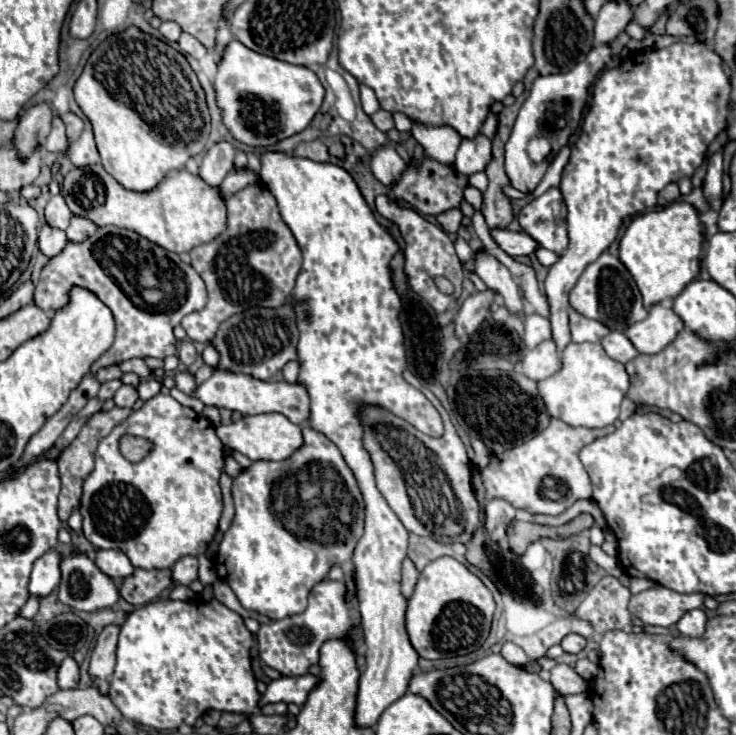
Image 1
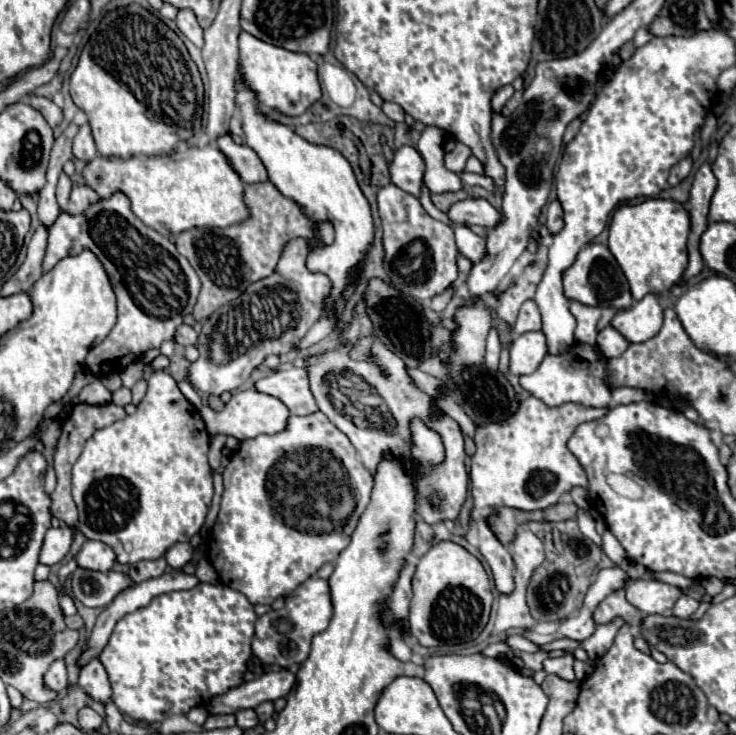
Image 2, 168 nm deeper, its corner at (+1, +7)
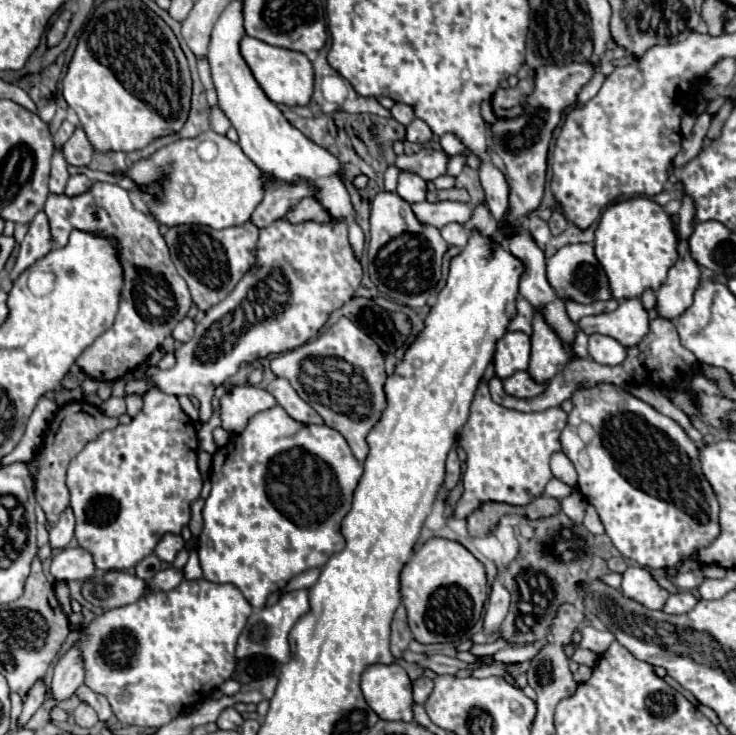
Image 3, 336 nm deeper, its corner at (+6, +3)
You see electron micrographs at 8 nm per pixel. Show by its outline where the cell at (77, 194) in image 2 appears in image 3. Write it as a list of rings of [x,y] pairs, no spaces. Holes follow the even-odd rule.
[[[72,175],[68,185],[66,185],[66,195],[68,197],[78,197],[78,195],[86,193],[90,187],[92,187],[90,179],[86,179],[84,175]]]

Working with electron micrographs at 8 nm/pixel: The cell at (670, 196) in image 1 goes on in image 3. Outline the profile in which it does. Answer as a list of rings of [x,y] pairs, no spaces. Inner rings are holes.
[[[706,113],[698,115],[692,133],[690,133],[688,137],[682,139],[682,149],[680,149],[680,153],[678,153],[678,155],[674,157],[674,161],[672,161],[674,171],[682,169],[688,161],[692,161],[692,159],[700,153],[700,149],[702,149],[702,141],[704,141],[706,131],[708,131],[708,125],[710,125],[710,119],[712,119],[712,117],[706,115]]]

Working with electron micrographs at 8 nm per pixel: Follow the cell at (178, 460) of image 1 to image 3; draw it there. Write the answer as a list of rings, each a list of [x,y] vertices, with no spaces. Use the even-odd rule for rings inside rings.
[[[152,383],[144,395],[142,411],[128,425],[118,425],[116,429],[100,433],[70,461],[66,485],[70,489],[70,507],[76,515],[76,539],[94,555],[94,565],[98,569],[130,569],[154,553],[162,535],[180,535],[190,523],[190,505],[202,491],[196,455],[198,437],[192,419],[182,411],[174,395],[164,393]]]

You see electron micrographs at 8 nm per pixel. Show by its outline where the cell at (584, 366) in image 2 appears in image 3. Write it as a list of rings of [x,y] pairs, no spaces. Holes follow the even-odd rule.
[[[518,371],[512,377],[504,379],[502,383],[504,383],[504,391],[508,395],[524,397],[524,399],[526,397],[538,397],[538,395],[542,395],[548,389],[548,381],[544,381],[544,383],[534,381],[528,371]]]

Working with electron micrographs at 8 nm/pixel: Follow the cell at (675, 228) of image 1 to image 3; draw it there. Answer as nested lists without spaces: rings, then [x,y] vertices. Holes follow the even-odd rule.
[[[648,197],[618,201],[602,213],[594,241],[596,257],[602,263],[616,301],[642,297],[646,289],[658,291],[670,267],[678,261],[678,237],[672,217]]]

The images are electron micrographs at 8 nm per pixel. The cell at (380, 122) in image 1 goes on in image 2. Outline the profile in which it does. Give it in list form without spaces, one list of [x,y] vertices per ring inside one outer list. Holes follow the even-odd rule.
[[[387,101],[387,103],[383,103],[383,107],[381,107],[381,109],[385,111],[385,115],[387,115],[387,117],[391,117],[391,119],[393,119],[393,121],[397,121],[397,123],[405,119],[405,111],[403,111],[397,103],[389,103],[389,101]]]

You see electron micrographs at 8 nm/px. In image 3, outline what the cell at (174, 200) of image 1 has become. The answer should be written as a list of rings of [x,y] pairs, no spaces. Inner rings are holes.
[[[212,129],[208,133],[202,133],[196,139],[180,139],[172,145],[162,147],[160,151],[156,151],[154,155],[136,161],[130,169],[126,171],[114,171],[114,175],[126,175],[128,179],[132,179],[136,183],[136,191],[142,197],[142,201],[148,207],[148,213],[166,227],[176,227],[176,225],[208,225],[212,229],[226,229],[226,227],[236,227],[236,225],[244,225],[252,211],[256,209],[256,205],[262,201],[262,171],[244,155],[244,151],[240,149],[238,143],[232,143],[230,139],[226,139],[224,135],[214,133]],[[204,143],[212,143],[214,151],[212,157],[206,159],[206,155],[200,153],[200,149],[204,147]],[[158,183],[158,191],[156,195],[140,189],[144,185],[152,185]]]

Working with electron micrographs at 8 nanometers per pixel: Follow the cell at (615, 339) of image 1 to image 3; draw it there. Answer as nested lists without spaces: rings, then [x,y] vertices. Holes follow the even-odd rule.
[[[590,335],[590,341],[588,341],[588,351],[590,351],[590,357],[596,361],[596,363],[602,363],[602,365],[618,365],[626,359],[626,349],[624,345],[620,345],[616,339],[612,337],[606,337],[606,335]]]

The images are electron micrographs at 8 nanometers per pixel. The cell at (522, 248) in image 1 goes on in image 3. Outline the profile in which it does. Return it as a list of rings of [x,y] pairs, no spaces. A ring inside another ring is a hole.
[[[442,201],[442,203],[414,203],[414,213],[422,223],[430,223],[442,229],[448,223],[466,223],[472,217],[472,207],[460,201]]]

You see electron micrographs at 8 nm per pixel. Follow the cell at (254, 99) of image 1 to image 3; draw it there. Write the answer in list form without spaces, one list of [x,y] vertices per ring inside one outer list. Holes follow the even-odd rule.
[[[242,37],[240,53],[244,61],[248,63],[254,79],[258,81],[258,85],[262,87],[262,91],[272,103],[278,103],[278,105],[282,103],[288,107],[296,107],[296,105],[304,107],[310,103],[312,89],[314,89],[314,69],[304,53],[282,49],[282,47],[272,47],[254,37]]]

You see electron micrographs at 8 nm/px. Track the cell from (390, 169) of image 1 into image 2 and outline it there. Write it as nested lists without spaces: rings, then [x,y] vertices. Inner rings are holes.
[[[401,147],[395,151],[393,163],[389,165],[391,181],[399,189],[419,197],[423,185],[423,157],[415,147]]]

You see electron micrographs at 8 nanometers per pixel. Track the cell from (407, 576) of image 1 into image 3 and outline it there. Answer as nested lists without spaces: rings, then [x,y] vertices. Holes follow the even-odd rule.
[[[400,605],[394,613],[392,619],[392,637],[390,637],[390,649],[392,655],[398,659],[402,655],[402,651],[408,649],[408,643],[412,641],[412,633],[408,629],[408,621],[406,621],[406,609],[404,605]]]

